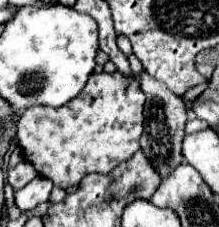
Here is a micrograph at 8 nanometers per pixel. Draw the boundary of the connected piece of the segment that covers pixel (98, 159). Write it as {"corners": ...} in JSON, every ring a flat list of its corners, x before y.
{"corners":[[119,72,115,74,91,74,89,82,81,96,71,100,63,108,35,106,21,112,21,148,27,162,35,166,35,170,49,178,59,188,77,186,85,174,99,172,109,174,117,164,129,160,139,150,139,136,143,132,143,104,145,94,141,92,137,78,125,78]]}

